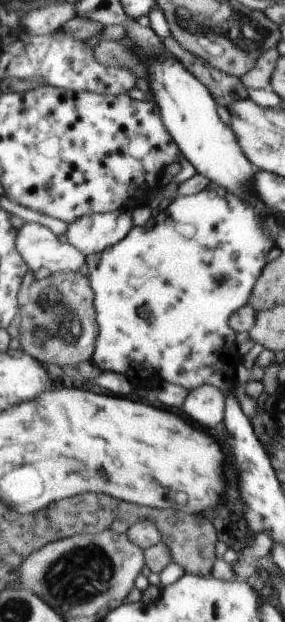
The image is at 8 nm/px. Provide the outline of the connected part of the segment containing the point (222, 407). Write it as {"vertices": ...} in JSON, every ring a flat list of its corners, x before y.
{"vertices":[[206,384,190,391,181,410,194,423,200,423,206,429,214,429,216,425,224,423,226,406,225,391,218,386]]}

